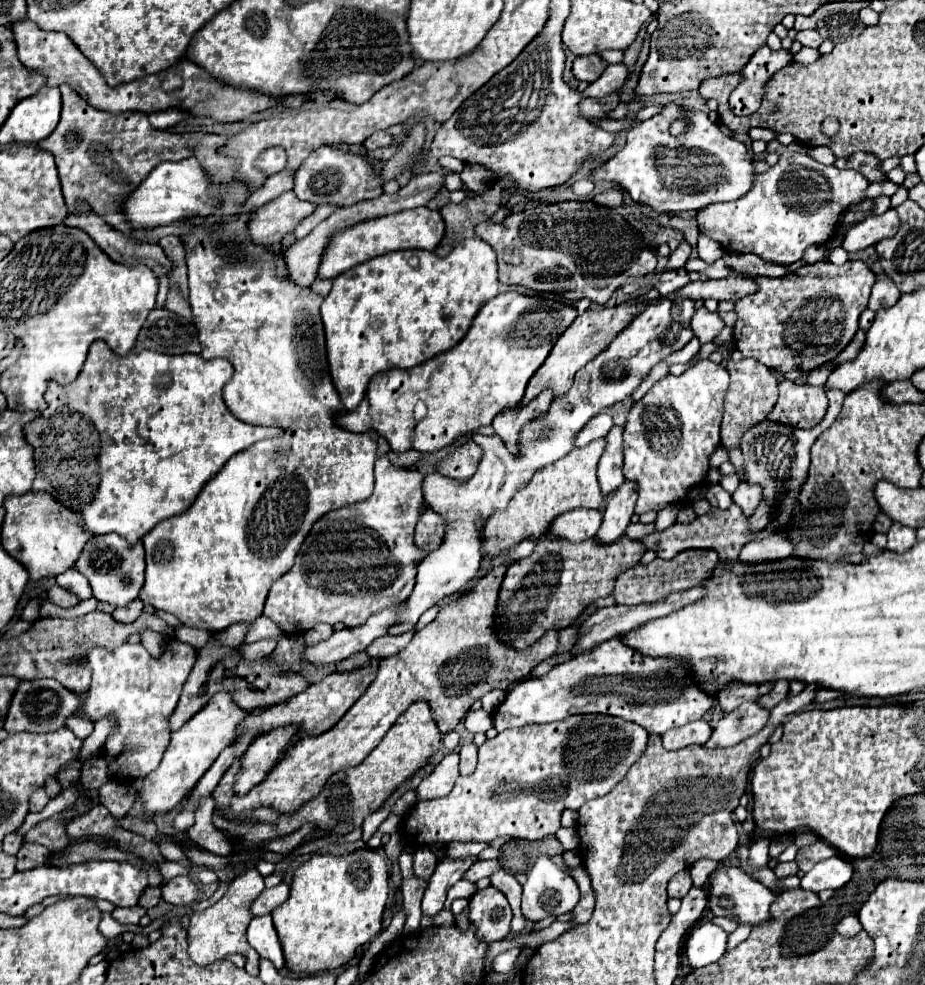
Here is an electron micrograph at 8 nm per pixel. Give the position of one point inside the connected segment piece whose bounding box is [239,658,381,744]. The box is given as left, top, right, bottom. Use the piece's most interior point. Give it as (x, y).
(320, 707)

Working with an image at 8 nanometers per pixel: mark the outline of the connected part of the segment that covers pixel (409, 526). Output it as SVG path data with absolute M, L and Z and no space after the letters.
M379 458L375 462L375 490L371 498L333 510L315 522L295 558L295 566L271 586L265 602L265 616L269 616L283 634L305 634L319 622L331 626L343 622L345 626L355 628L365 624L367 618L379 610L407 600L415 586L417 566L423 560L413 540L415 524L425 506L423 478L425 476L419 470L403 470L393 466L387 458Z

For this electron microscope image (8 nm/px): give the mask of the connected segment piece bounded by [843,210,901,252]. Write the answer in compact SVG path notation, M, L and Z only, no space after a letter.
M887 210L881 216L869 216L857 222L845 236L843 248L847 252L859 252L867 246L875 246L885 238L893 238L899 232L899 216L895 210Z

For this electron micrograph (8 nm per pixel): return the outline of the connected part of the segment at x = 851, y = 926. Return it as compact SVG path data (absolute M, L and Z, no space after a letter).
M847 916L847 918L843 918L843 920L837 924L837 932L843 934L843 936L855 936L855 934L859 934L861 930L863 930L863 928L861 928L857 916Z

